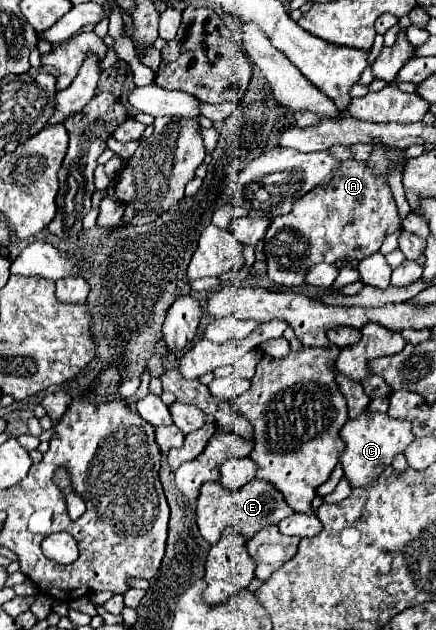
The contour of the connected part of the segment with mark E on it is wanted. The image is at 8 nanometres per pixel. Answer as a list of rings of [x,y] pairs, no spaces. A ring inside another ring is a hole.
[[[253,479],[249,485],[241,487],[239,491],[229,491],[219,481],[217,483],[205,483],[201,487],[201,493],[197,499],[197,525],[199,525],[203,539],[211,545],[215,545],[219,541],[221,531],[227,527],[233,527],[245,539],[251,539],[265,525],[279,523],[281,519],[289,517],[291,513],[293,511],[283,501],[283,495],[273,485],[269,485],[267,481],[261,481],[261,479]]]

